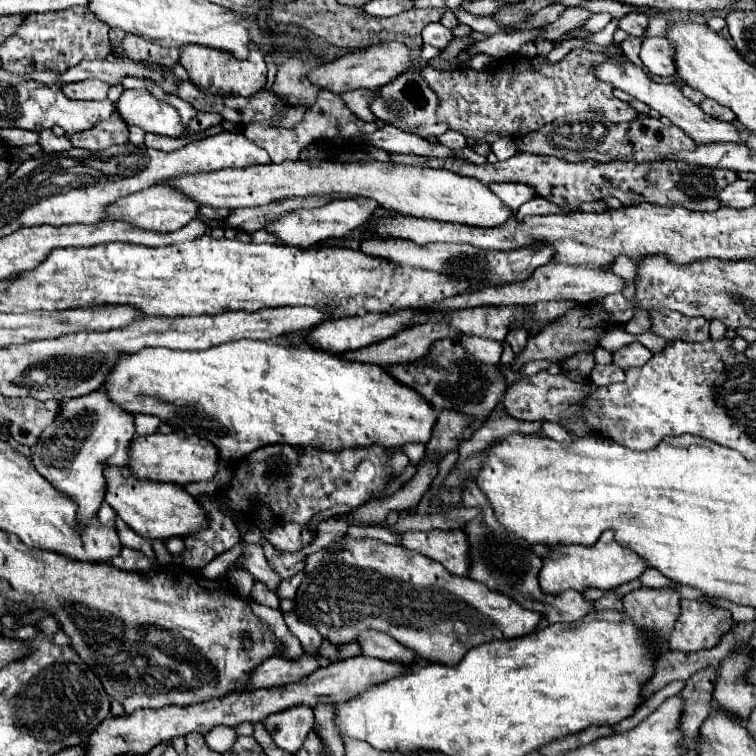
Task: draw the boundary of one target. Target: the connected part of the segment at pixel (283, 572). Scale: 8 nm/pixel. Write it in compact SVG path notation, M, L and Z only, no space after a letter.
M265 539L261 540L260 545L265 549L265 557L267 557L269 565L281 579L291 579L297 571L301 571L305 567L305 553L301 553L301 551L283 553L283 551L271 547L271 543Z

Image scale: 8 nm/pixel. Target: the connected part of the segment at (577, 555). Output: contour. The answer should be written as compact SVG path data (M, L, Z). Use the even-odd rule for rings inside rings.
M605 531L599 541L591 547L583 545L563 545L553 547L549 557L543 559L543 569L539 571L539 585L543 593L563 593L567 589L587 591L591 587L597 589L613 589L627 581L637 579L647 569L647 563L635 555L635 551L619 545L613 537L613 531Z

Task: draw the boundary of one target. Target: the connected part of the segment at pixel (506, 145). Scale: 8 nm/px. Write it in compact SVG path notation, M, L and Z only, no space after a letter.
M501 138L491 144L491 152L499 161L506 160L517 153L516 144L512 139Z

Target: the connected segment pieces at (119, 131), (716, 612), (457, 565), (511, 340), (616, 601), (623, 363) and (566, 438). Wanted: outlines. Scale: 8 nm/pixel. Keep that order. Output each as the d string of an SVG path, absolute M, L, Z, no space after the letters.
M115 111L111 113L109 119L99 121L95 127L81 131L81 133L73 133L71 143L73 147L83 147L89 151L103 151L111 145L125 143L127 135L129 135L129 127L127 123L123 123L119 113Z
M681 601L681 615L671 633L671 651L711 649L733 625L727 609L711 609L699 601Z
M461 529L427 533L407 531L403 533L401 545L443 563L443 567L453 575L467 575L471 569L471 547Z
M511 327L509 333L507 333L507 337L505 337L505 341L513 347L513 351L515 351L515 355L517 355L517 353L525 347L527 337L529 337L527 329L523 329L523 327Z
M609 593L603 599L595 601L595 609L617 609L617 611L621 611L621 599L615 593Z
M629 343L629 345L623 345L619 351L613 353L613 363L619 365L621 369L627 369L627 367L639 367L639 365L645 365L649 359L653 357L653 353L643 347L641 343Z
M545 421L542 425L542 430L548 437L565 443L565 445L569 445L572 441L572 437L558 423Z

